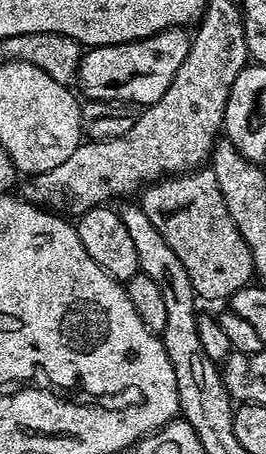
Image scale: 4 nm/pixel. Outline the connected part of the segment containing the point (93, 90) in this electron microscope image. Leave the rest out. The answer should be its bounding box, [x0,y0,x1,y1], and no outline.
[78,27,192,107]

